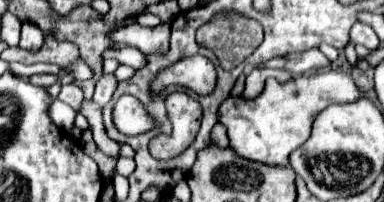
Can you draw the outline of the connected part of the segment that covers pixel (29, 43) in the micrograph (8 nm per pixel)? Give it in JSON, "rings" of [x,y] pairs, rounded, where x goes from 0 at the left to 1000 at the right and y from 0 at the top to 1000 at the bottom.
{"rings":[[[57,109],[57,188],[52,188],[52,228],[73,238],[73,248],[99,248],[115,208],[115,168],[109,149],[83,119],[83,109]]]}

